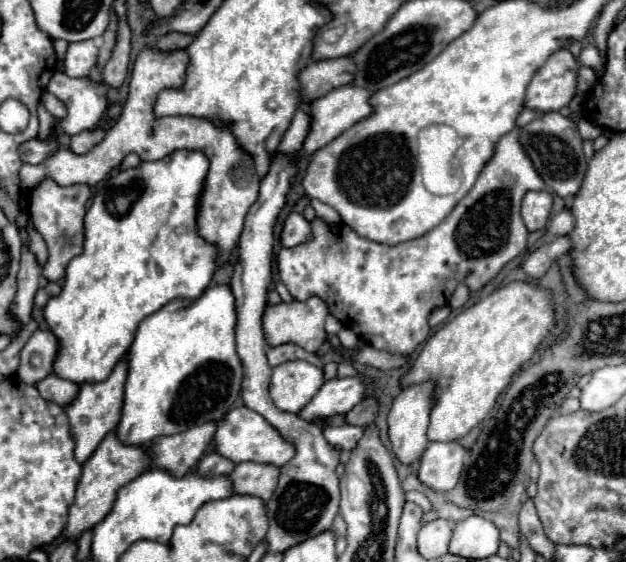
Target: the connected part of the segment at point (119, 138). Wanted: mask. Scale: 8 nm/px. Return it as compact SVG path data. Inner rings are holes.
M144 48L134 64L130 94L126 106L120 114L120 120L106 132L104 140L96 144L88 154L72 154L68 150L58 150L52 158L42 164L22 164L20 180L24 190L36 188L42 180L52 178L58 186L72 184L98 184L112 168L116 168L126 154L136 152L142 160L160 160L172 154L178 148L202 150L210 158L210 172L206 178L204 194L200 198L198 210L198 230L200 236L208 242L216 242L220 246L220 264L228 260L230 250L236 246L240 238L240 230L244 226L244 216L250 206L258 198L260 178L256 174L256 166L252 156L238 144L230 126L222 126L216 120L194 118L194 116L154 116L154 102L160 90L166 88L182 88L188 68L188 52L182 50L154 50Z

